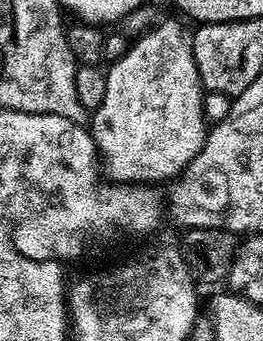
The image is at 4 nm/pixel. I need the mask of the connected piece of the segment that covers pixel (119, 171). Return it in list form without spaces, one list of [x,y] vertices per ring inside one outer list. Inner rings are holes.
[[[162,20],[143,37],[131,42],[129,49],[117,61],[107,66],[106,96],[102,107],[90,117],[92,141],[96,144],[99,164],[108,172],[112,183],[144,183],[179,178],[184,168],[202,151],[206,136],[204,119],[205,88],[200,84],[198,67],[192,58],[189,34],[176,21]]]

